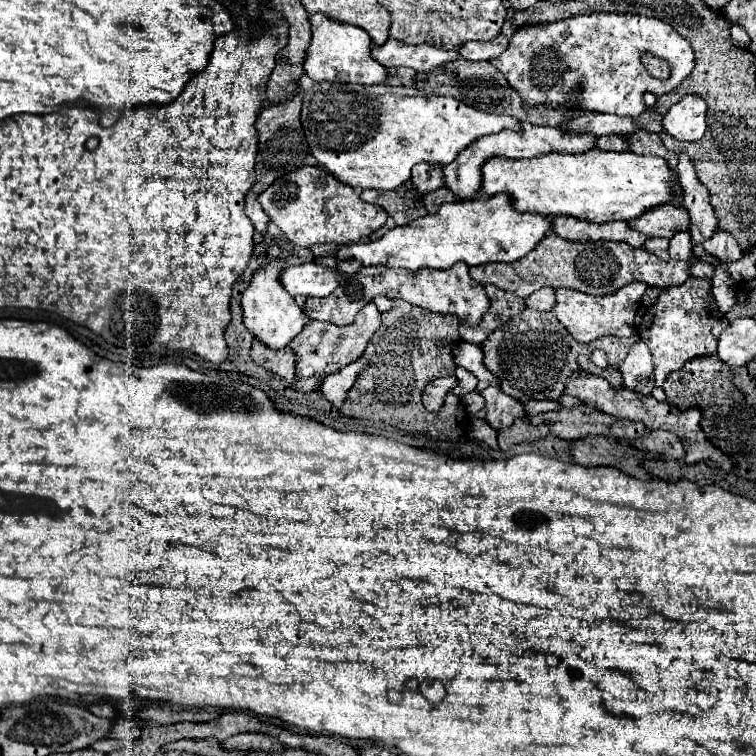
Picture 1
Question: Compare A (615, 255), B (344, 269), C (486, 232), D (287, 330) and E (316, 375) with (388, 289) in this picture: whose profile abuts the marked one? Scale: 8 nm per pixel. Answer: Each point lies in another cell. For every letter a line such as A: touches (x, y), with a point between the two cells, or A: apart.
A: touches (473, 278)
B: touches (354, 273)
C: touches (416, 269)
D: touches (305, 314)
E: touches (341, 325)

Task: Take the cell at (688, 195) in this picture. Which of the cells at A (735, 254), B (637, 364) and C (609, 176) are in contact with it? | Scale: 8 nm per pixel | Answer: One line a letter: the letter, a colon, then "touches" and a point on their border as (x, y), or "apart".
A: touches (710, 237)
B: apart
C: touches (678, 180)

